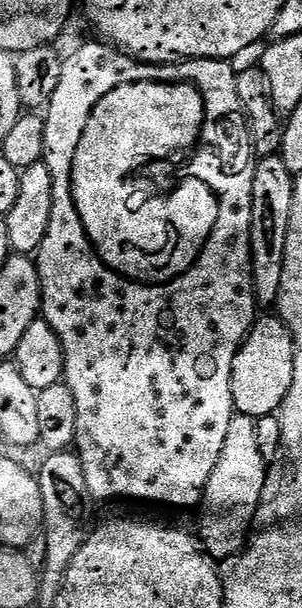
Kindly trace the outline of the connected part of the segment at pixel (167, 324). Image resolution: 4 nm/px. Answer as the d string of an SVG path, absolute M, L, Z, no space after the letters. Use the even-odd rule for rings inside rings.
M107 43L100 45L84 45L81 49L73 51L69 57L62 60L62 76L58 78L58 87L54 91L54 99L50 99L44 118L44 169L48 173L48 184L52 191L52 202L50 203L50 223L46 227L46 235L42 235L42 243L36 248L34 260L36 271L40 280L40 313L42 319L52 329L54 335L60 341L60 346L64 352L64 374L63 384L67 385L72 402L76 408L76 437L74 440L74 452L77 461L80 462L80 474L84 476L84 488L87 496L93 497L96 501L149 501L152 505L169 505L172 509L192 509L195 510L201 504L201 495L207 483L207 479L214 467L220 450L224 446L227 425L234 416L234 410L226 400L226 389L222 384L222 378L232 368L234 355L240 349L240 344L245 337L252 332L257 324L256 312L258 306L256 295L252 292L252 274L250 272L250 257L246 252L242 242L248 236L248 208L252 202L252 179L254 160L254 146L250 125L244 122L244 117L240 114L242 102L236 90L237 74L232 73L231 64L228 61L185 61L177 63L167 70L166 77L172 83L191 83L199 89L204 100L204 127L200 131L199 149L200 157L204 162L199 169L199 177L202 183L210 187L210 191L216 196L218 203L217 219L214 229L210 231L208 241L202 247L198 259L192 264L181 277L176 277L167 283L137 283L127 280L119 273L113 273L96 256L93 247L87 241L84 228L80 223L80 216L76 211L76 204L72 199L72 167L74 165L74 155L78 151L78 143L82 141L82 131L86 129L86 123L94 111L94 107L110 91L114 91L123 85L129 85L132 81L147 81L150 73L147 68L141 67L133 61L127 53L122 53L118 49L112 48Z

